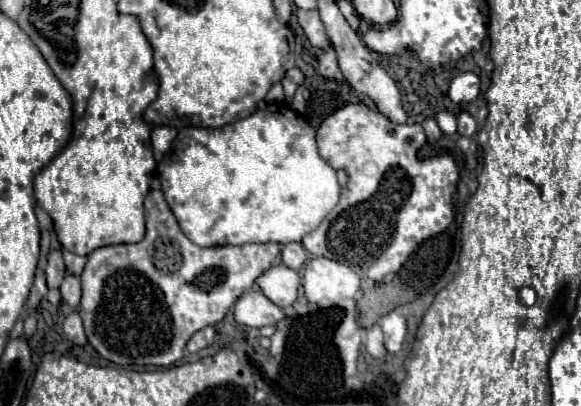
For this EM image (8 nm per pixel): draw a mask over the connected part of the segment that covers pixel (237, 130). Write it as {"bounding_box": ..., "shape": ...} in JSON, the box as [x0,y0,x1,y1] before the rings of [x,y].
{"bounding_box":[158,103,340,247],"shape":[[[286,103],[270,105],[270,111],[256,111],[246,119],[238,119],[218,129],[182,129],[160,161],[158,177],[182,231],[190,241],[202,247],[302,241],[302,237],[314,231],[336,207],[340,197],[336,171],[320,157],[314,129]]]}

